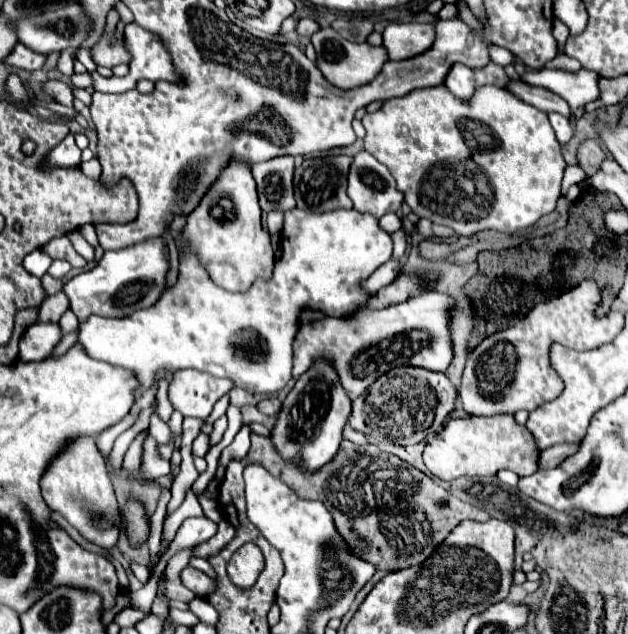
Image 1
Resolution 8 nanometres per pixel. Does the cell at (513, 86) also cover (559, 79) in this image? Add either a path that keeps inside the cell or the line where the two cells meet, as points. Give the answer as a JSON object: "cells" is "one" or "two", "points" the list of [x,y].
{"cells":"two","points":[[520,77],[530,85],[546,88],[557,94],[558,97],[563,98],[569,104],[572,113]]}

